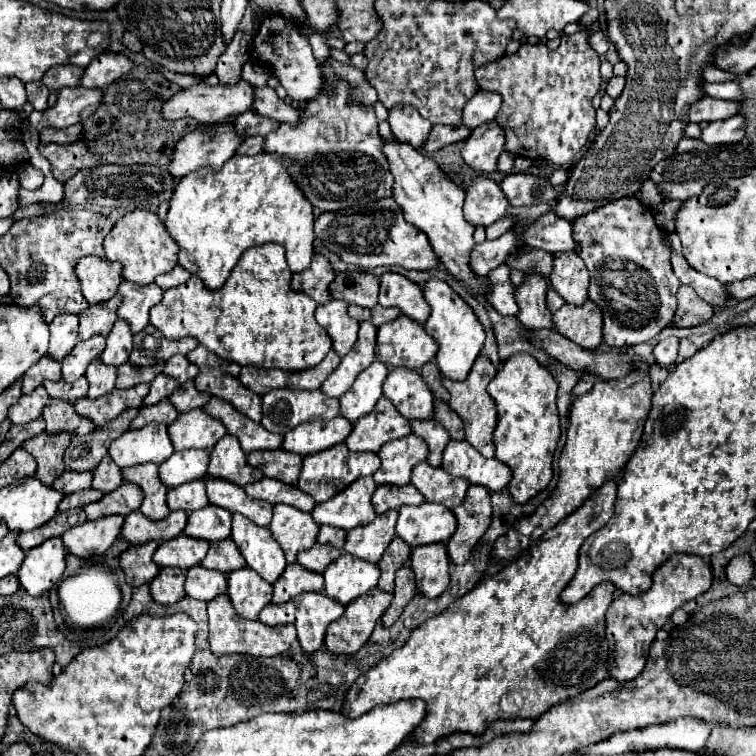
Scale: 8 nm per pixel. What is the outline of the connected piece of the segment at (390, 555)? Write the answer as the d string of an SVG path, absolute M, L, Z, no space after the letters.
M398 537L388 545L384 557L380 559L378 567L382 571L380 575L380 581L378 581L378 587L382 591L394 591L394 575L400 567L408 565L410 561L410 549L408 545L404 545L404 541L400 541Z

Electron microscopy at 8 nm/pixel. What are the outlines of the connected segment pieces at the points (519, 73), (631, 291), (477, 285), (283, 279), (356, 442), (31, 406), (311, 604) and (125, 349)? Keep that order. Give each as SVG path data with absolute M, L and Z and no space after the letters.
M588 31L564 35L560 47L554 51L550 51L544 43L522 43L514 55L504 55L494 63L482 65L474 75L482 91L492 91L502 97L502 107L496 115L496 123L504 129L506 135L504 151L532 161L544 159L554 165L566 165L586 147L588 135L596 127L596 111L592 107L592 99L600 87L600 57L588 43Z
M622 197L576 217L572 229L576 253L590 273L588 299L602 309L604 341L608 345L644 343L672 323L680 283L672 273L670 247L662 243L664 233L646 205L636 197Z
M384 141L384 157L388 159L390 173L394 175L394 201L400 205L404 219L412 225L416 225L420 231L426 233L434 253L440 257L440 261L446 265L454 277L462 279L468 287L472 287L476 293L484 293L486 279L472 277L468 273L468 257L474 247L474 225L470 225L462 215L464 205L464 191L424 153L414 149L408 143L400 141Z
M260 245L248 249L222 289L204 289L194 275L178 287L164 291L164 299L152 307L150 323L168 339L194 337L218 357L262 369L282 369L300 373L316 367L332 349L328 333L316 325L316 303L290 289L292 271L286 265L280 245Z
M382 397L372 413L354 423L354 429L348 435L346 445L350 451L378 453L378 449L384 443L408 437L410 433L410 423L404 417L400 417L396 409L392 409L392 403L386 397Z
M36 387L32 395L24 395L12 409L8 411L8 419L12 423L30 423L42 415L44 405L48 403L48 393L44 387Z
M302 593L300 597L294 597L292 601L288 601L288 605L266 605L266 609L260 613L258 621L262 621L264 625L282 625L282 623L292 623L298 631L298 641L302 645L302 649L306 653L314 653L322 647L324 643L324 635L326 635L326 627L336 621L338 617L342 617L344 607L336 605L336 601L332 601L328 595L324 593Z
M118 319L112 327L112 331L106 337L106 349L102 353L104 365L122 365L128 361L128 353L132 351L132 331L130 325L124 319Z

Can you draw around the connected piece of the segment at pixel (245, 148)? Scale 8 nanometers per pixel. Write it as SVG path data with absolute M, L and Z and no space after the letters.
M264 137L244 139L244 145L238 147L236 155L258 155L258 153L262 153L262 145L264 145Z

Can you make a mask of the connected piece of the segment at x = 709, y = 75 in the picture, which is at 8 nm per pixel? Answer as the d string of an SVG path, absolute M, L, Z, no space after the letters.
M706 65L706 67L702 69L702 79L704 79L704 81L710 81L710 83L716 83L716 81L732 81L734 75L728 73L728 71L722 73L722 69L716 69L714 65Z

